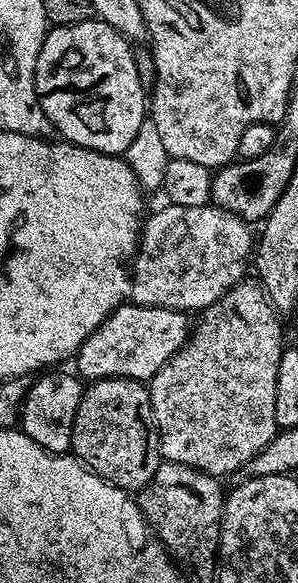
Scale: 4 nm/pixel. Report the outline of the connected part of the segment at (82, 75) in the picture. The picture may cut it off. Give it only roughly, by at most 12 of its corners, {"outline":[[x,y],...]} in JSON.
{"outline":[[52,27],[36,98],[61,140],[123,156],[146,119],[133,48]]}

